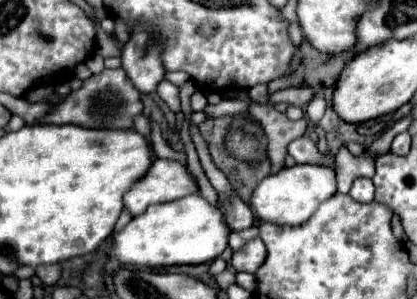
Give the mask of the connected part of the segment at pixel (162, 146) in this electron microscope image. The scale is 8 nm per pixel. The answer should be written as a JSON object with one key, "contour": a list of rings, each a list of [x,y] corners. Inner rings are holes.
{"contour":[[[150,121],[151,126],[151,141],[153,150],[156,153],[158,158],[162,159],[173,159],[182,162],[183,164],[187,163],[187,158],[184,153],[175,151],[164,139],[162,136],[161,129],[159,125],[152,121]]]}

